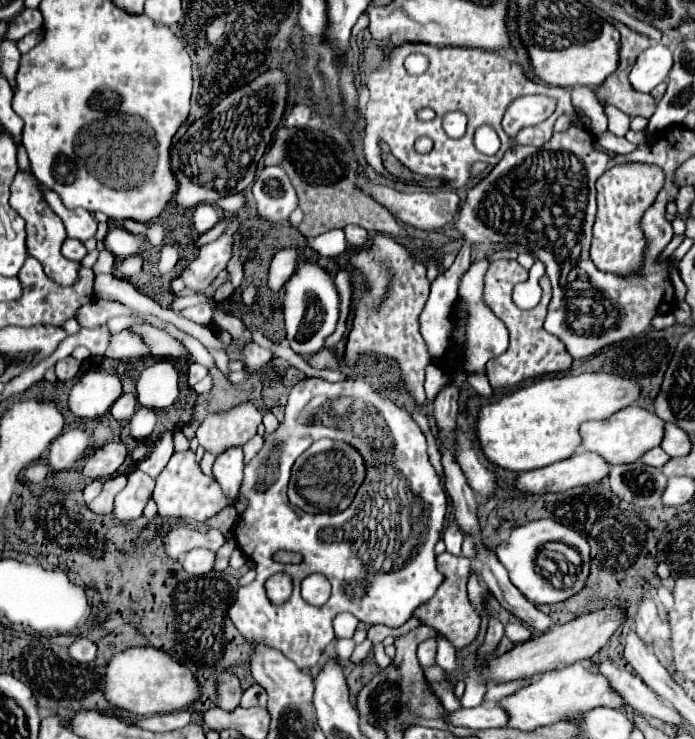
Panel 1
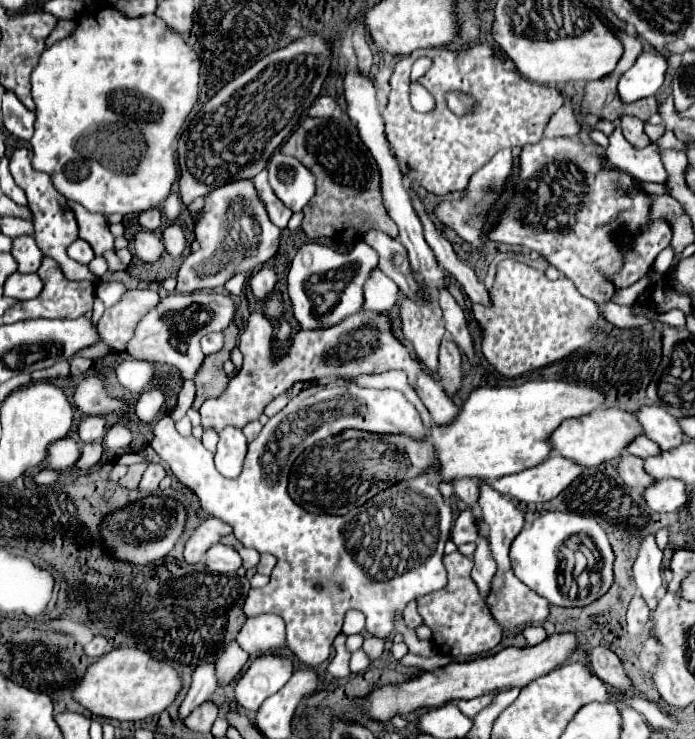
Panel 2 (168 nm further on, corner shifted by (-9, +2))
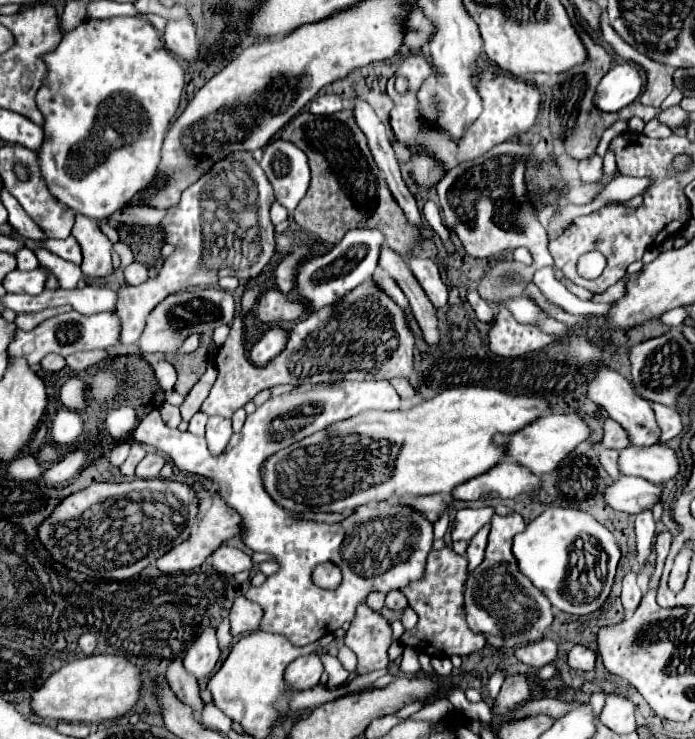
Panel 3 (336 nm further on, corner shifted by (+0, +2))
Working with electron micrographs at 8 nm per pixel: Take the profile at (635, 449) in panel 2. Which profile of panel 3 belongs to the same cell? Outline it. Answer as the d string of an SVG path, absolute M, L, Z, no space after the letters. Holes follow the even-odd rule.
M610 417L604 419L604 439L602 439L602 443L604 443L604 447L610 447L610 449L624 449L624 447L630 445L624 429L620 429L620 425L616 425L616 421L612 421Z

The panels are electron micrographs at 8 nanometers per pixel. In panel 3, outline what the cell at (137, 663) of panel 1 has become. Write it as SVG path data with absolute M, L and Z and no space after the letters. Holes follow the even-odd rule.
M88 655L66 663L62 669L52 673L44 685L40 685L32 697L32 713L42 719L66 721L66 723L100 723L106 719L116 719L132 711L138 701L140 691L140 671L116 655Z

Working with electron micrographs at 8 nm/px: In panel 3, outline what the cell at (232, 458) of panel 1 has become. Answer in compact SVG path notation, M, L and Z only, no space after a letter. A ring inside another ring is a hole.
M210 417L206 423L206 441L214 455L220 455L232 437L232 423L224 417Z

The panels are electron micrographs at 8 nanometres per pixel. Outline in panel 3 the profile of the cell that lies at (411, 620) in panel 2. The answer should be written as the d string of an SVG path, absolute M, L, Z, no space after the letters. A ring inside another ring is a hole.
M392 591L386 595L386 607L392 611L404 611L404 607L408 605L406 597L402 591Z

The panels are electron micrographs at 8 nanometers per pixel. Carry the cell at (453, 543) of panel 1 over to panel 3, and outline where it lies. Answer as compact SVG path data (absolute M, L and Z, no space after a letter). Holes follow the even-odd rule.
M466 507L466 509L460 509L456 513L454 527L452 527L452 541L462 541L462 539L470 541L480 531L480 527L490 523L494 513L496 511L492 507L478 507L478 509Z

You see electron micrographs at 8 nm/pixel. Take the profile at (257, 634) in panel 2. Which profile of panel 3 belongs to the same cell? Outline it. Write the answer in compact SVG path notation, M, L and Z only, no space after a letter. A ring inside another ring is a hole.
M238 595L234 599L234 605L230 609L230 625L232 625L232 635L240 637L242 633L256 631L258 623L262 619L262 609L254 601L248 601L244 595Z

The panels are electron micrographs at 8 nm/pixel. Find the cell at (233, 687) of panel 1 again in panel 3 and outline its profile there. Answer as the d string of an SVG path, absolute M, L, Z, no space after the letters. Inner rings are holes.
M224 619L220 625L218 625L218 641L220 641L220 649L228 649L230 643L232 643L232 633L230 633L230 621Z

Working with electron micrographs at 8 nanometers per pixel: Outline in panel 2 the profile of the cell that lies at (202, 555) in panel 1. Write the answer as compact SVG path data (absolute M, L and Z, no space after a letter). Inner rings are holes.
M217 543L205 553L205 567L213 573L233 573L241 567L241 557L235 549Z

